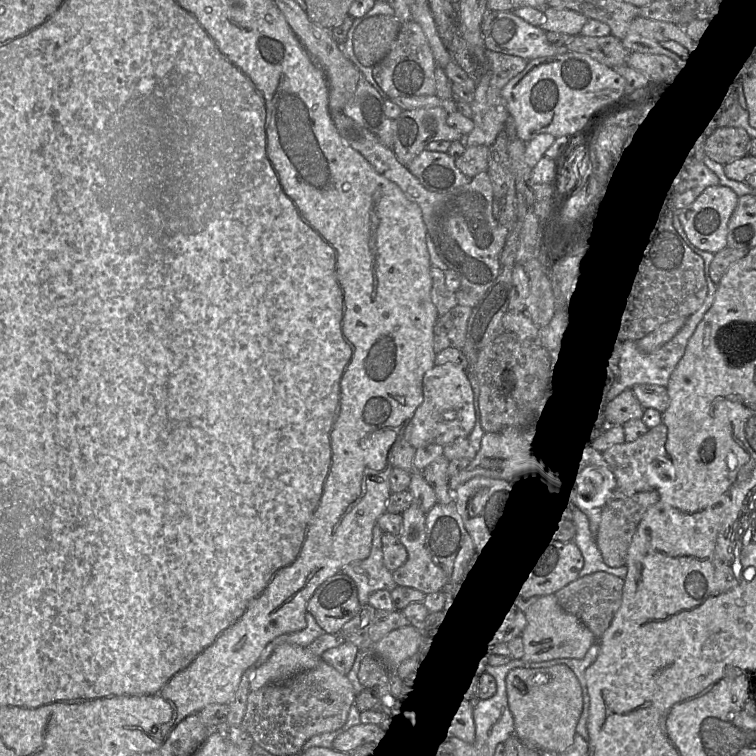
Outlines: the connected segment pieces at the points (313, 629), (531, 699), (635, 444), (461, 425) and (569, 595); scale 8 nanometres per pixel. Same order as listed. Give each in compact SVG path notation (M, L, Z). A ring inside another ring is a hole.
M307 612L306 621L307 625L303 630L292 633L285 633L283 635L277 636L270 643L268 643L259 658L252 665L254 666L255 670L263 665L269 659L276 647L278 647L282 643L289 643L299 645L301 647L307 647L316 638L325 633L313 614Z
M566 665L515 668L506 676L508 706L514 718L514 735L539 751L564 752L571 747L583 709L581 685Z
M660 423L635 441L613 445L601 453L603 460L616 478L612 499L630 497L638 492L657 491L666 483L666 480L661 479L660 476L675 479L674 474L677 475L677 471L671 456L666 452L666 441L667 427Z
M452 362L435 364L423 376L423 397L422 403L406 426L403 436L414 448L429 444L445 446L457 438L469 436L475 425L476 414L473 390L466 369ZM448 409L456 411L456 418L443 417L444 411Z
M597 571L577 578L555 593L561 607L575 615L594 634L596 642L608 629L622 603L624 579L613 574Z

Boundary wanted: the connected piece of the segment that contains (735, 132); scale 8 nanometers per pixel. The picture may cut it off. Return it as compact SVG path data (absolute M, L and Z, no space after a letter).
M744 128L718 129L705 139L705 157L727 165L749 155L751 137Z

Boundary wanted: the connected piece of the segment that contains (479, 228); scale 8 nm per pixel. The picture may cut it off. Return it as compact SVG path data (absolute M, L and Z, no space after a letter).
M343 112L332 114L339 134L385 178L395 183L422 211L427 232L442 261L459 273L460 287L455 293L458 304L474 307L491 287L500 272L500 255L509 231L493 215L494 194L487 171L477 174L471 182L446 192L425 188L397 159L393 149L384 146L368 129Z

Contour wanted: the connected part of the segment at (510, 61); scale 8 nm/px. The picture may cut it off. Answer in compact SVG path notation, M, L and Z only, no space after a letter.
M487 49L486 55L490 61L490 70L477 84L474 100L470 104L473 111L474 129L465 136L464 143L466 146L483 145L490 147L494 144L510 116L506 108L506 102L502 97L502 90L510 80L525 69L528 63L528 60L522 57L503 54L489 49Z

